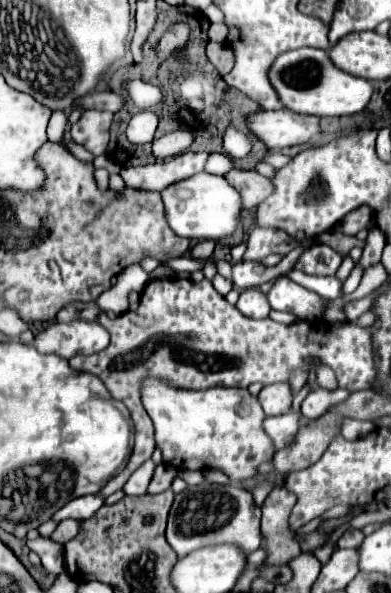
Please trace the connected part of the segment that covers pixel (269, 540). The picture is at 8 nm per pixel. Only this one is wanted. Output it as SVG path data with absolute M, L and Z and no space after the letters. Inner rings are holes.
M276 486L268 498L262 504L262 540L266 550L266 560L262 566L268 564L288 564L292 558L296 558L302 550L298 542L294 540L294 532L288 528L288 516L292 512L292 506L296 504L296 494L288 492L284 486Z

